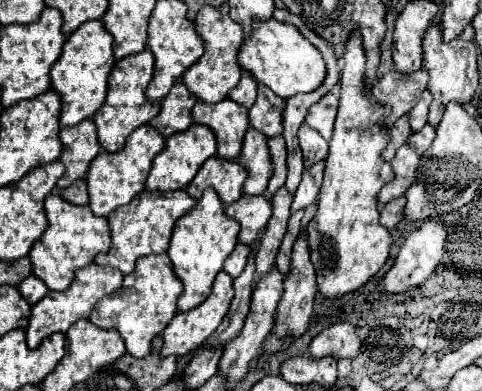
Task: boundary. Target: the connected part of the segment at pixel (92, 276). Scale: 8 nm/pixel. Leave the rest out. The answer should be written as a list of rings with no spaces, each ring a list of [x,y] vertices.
[[[89,264],[81,270],[75,272],[75,278],[71,282],[71,286],[63,292],[49,292],[43,300],[39,300],[37,304],[33,304],[31,308],[31,318],[29,318],[29,326],[25,330],[27,336],[27,346],[29,348],[37,348],[41,344],[43,338],[47,338],[49,334],[55,332],[67,332],[69,326],[81,318],[89,318],[89,310],[93,308],[95,302],[99,302],[103,296],[113,294],[115,290],[119,290],[119,284],[123,282],[123,274],[115,268],[103,268],[103,266],[95,266]]]

